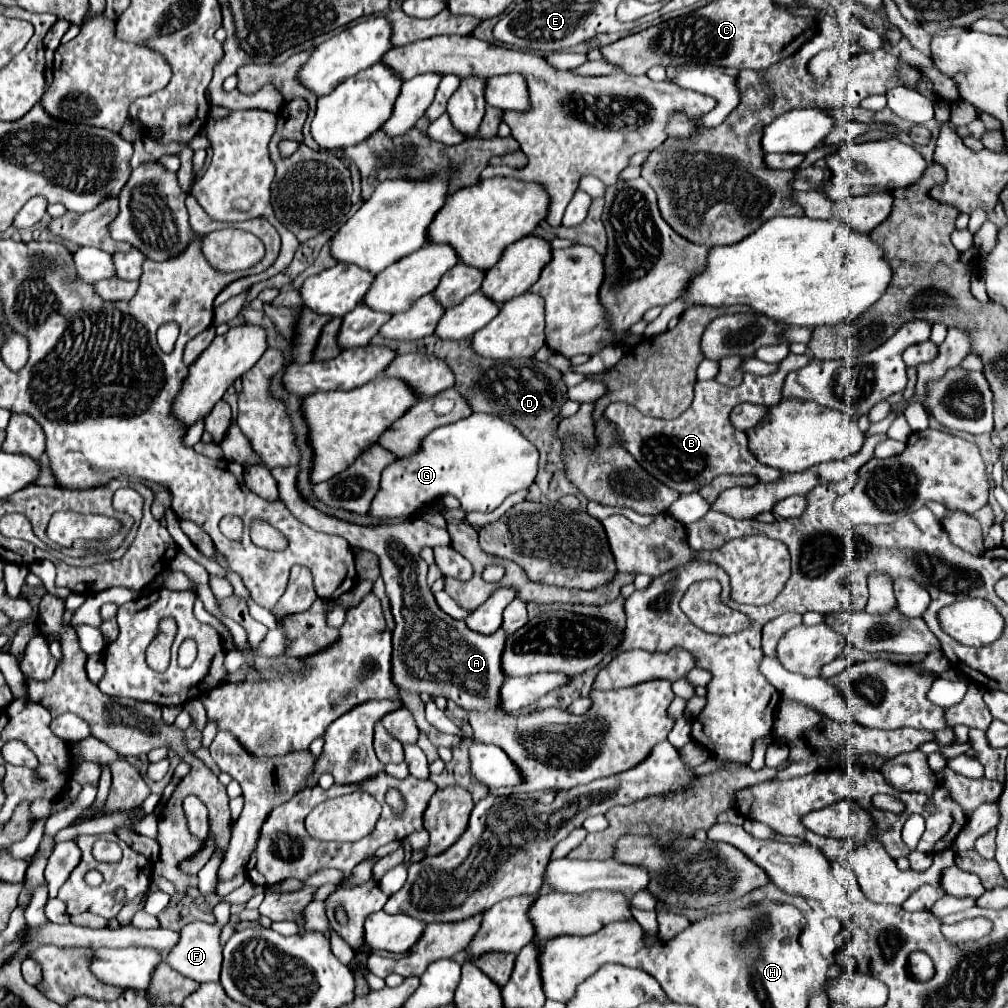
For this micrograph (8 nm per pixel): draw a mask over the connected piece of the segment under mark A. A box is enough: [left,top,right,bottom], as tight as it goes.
[271,465,675,793]

